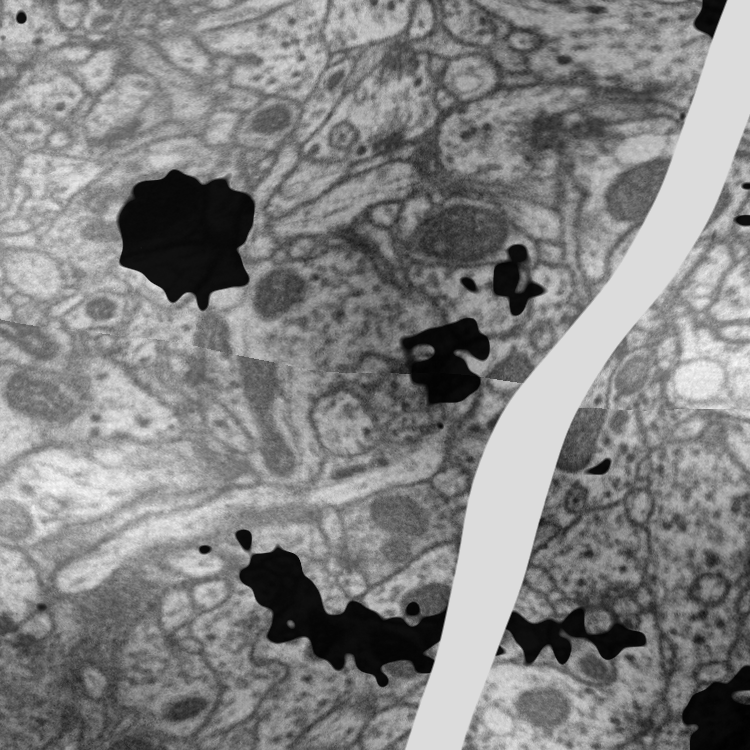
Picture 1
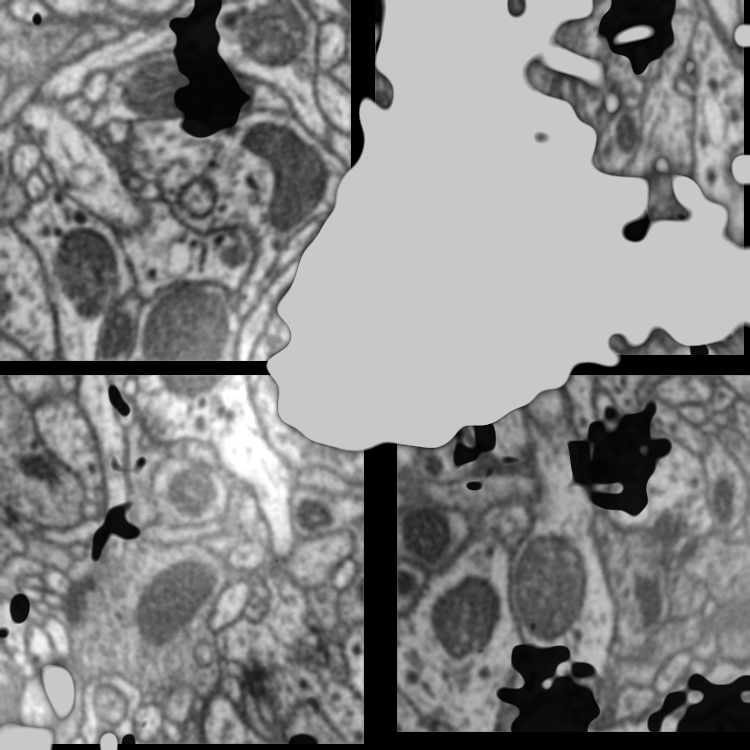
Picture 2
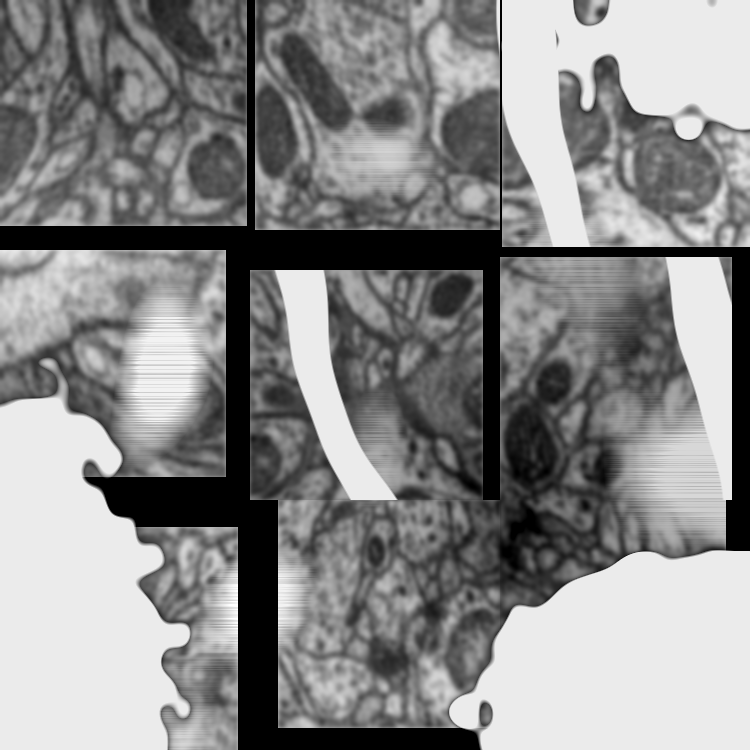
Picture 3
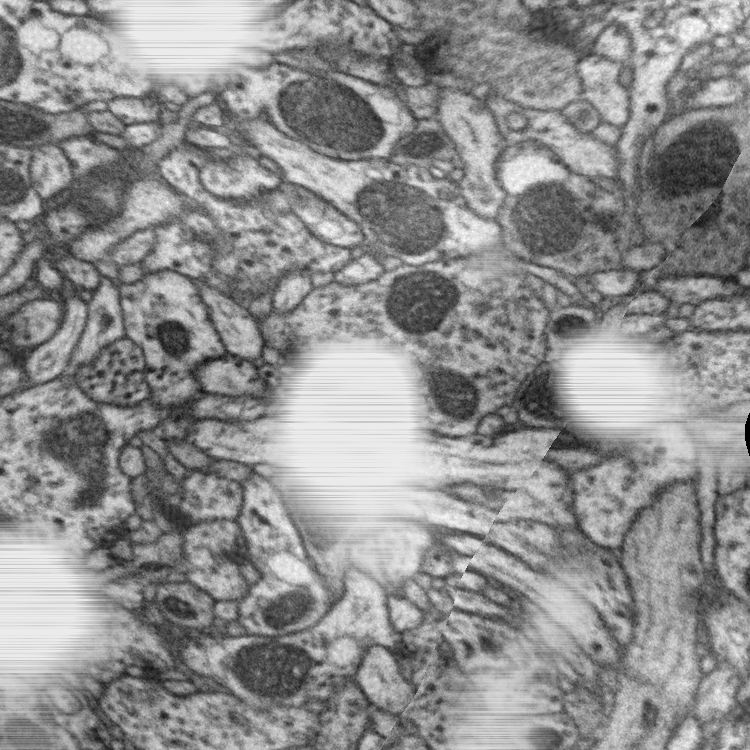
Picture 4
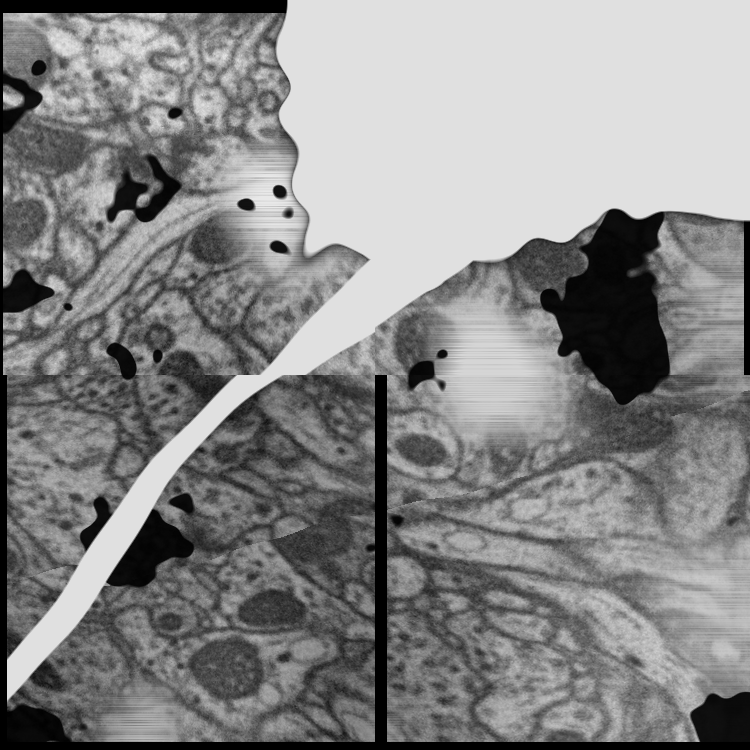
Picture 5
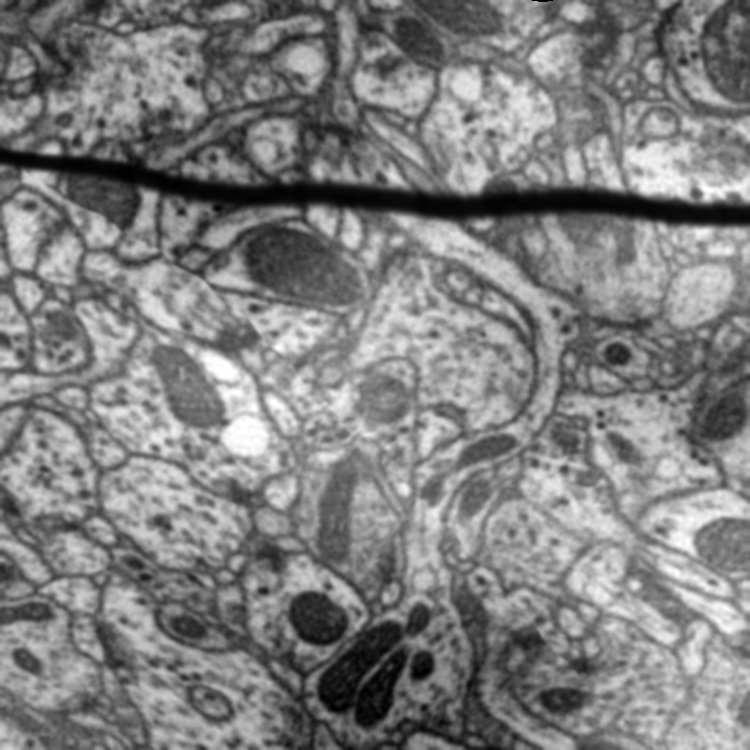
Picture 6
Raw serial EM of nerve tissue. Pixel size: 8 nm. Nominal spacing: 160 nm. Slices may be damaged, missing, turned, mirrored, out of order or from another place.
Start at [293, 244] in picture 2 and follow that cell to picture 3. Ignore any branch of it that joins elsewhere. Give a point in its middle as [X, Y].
[417, 180]

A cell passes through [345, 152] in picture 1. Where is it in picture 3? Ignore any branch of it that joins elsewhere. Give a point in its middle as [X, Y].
[673, 162]

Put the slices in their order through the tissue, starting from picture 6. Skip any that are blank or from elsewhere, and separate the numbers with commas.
6, 1, 5, 4, 3, 2

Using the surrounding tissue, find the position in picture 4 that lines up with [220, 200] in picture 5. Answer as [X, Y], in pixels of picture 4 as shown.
[225, 203]

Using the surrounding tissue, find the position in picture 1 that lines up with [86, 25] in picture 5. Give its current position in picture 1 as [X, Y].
[688, 12]

